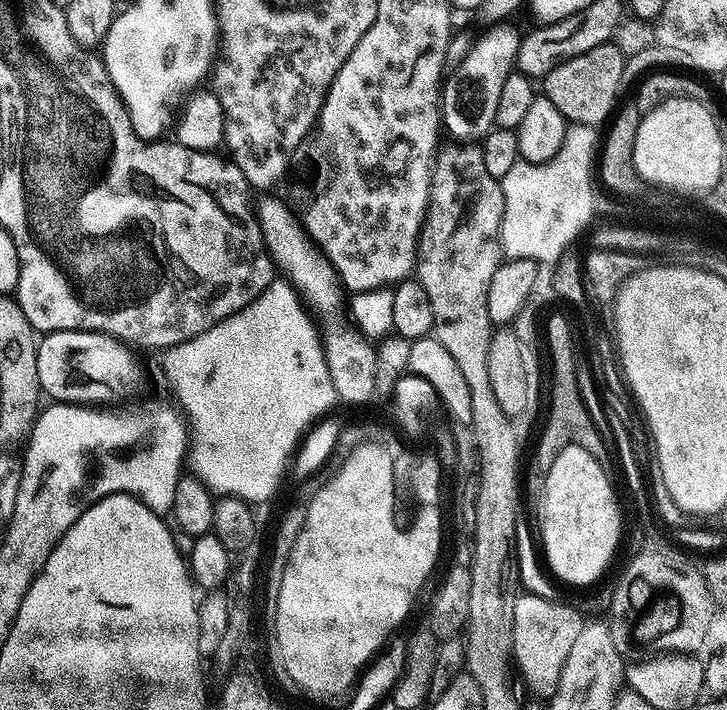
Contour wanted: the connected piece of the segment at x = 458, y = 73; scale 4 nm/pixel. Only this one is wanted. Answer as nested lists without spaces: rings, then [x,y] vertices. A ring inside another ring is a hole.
[[[495,23],[469,47],[466,58],[451,69],[442,84],[440,115],[442,128],[456,142],[480,142],[496,127],[498,98],[506,78],[516,68],[521,33],[511,28],[511,23]]]

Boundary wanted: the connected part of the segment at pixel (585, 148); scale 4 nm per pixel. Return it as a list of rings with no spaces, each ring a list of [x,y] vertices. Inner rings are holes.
[[[572,124],[566,130],[566,138],[562,142],[562,150],[558,152],[550,160],[550,162],[544,162],[542,164],[528,164],[525,160],[519,160],[514,166],[510,166],[510,171],[507,172],[500,182],[500,189],[504,195],[504,217],[502,218],[502,226],[500,227],[500,247],[503,255],[510,260],[534,260],[537,265],[557,263],[556,259],[579,238],[584,232],[584,227],[592,220],[592,215],[596,212],[596,196],[592,193],[592,178],[594,182],[594,169],[598,164],[598,145],[601,143],[601,133],[597,131],[591,124]]]

